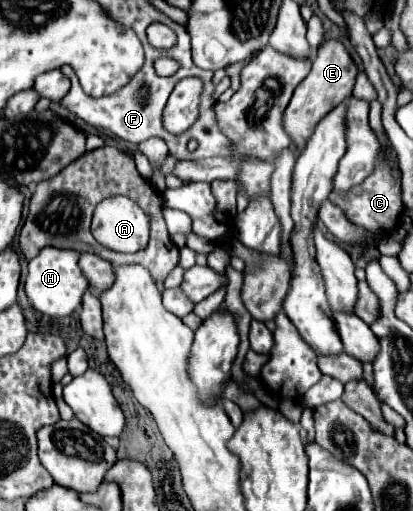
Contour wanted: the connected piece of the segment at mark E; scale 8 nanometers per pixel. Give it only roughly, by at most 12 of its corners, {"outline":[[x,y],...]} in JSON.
{"outline":[[338,39],[312,55],[284,129],[296,149],[352,95],[358,67]]}

